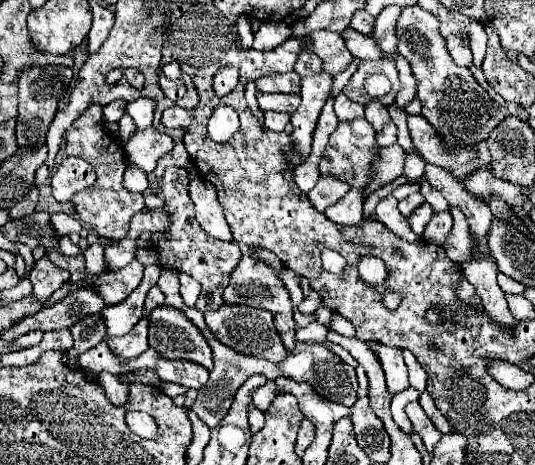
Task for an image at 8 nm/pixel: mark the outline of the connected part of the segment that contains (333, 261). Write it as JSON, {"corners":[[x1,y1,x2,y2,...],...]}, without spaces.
{"corners":[[323,249,321,253,322,266,325,271,339,273,346,266,345,259,335,251]]}

